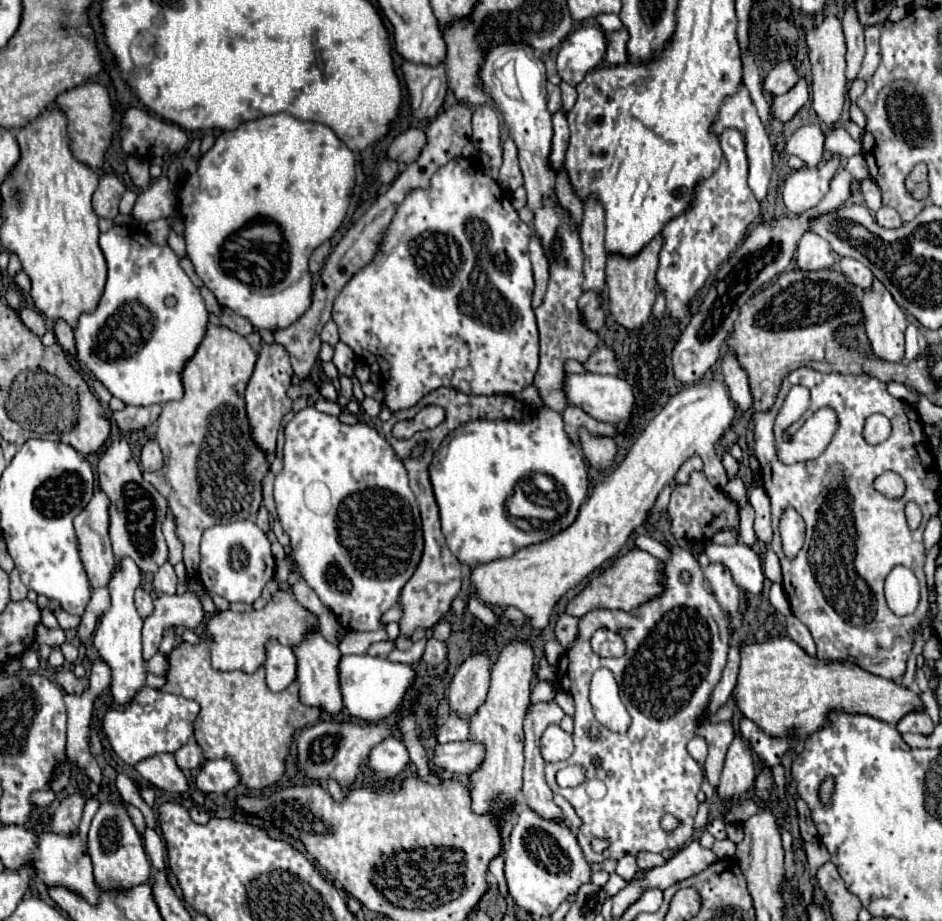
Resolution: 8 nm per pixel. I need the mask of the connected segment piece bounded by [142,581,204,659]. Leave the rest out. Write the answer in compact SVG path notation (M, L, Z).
M192 581L196 583L196 593L194 591L186 591L184 595L166 595L166 593L152 593L154 597L154 611L152 615L146 617L144 621L144 627L142 627L142 645L144 645L144 657L152 657L158 653L158 647L160 647L160 641L162 641L162 633L164 629L168 627L184 627L184 629L196 629L204 623L204 611L202 611L202 605L200 605L200 599L198 599L198 593L204 593L202 585L198 581Z

